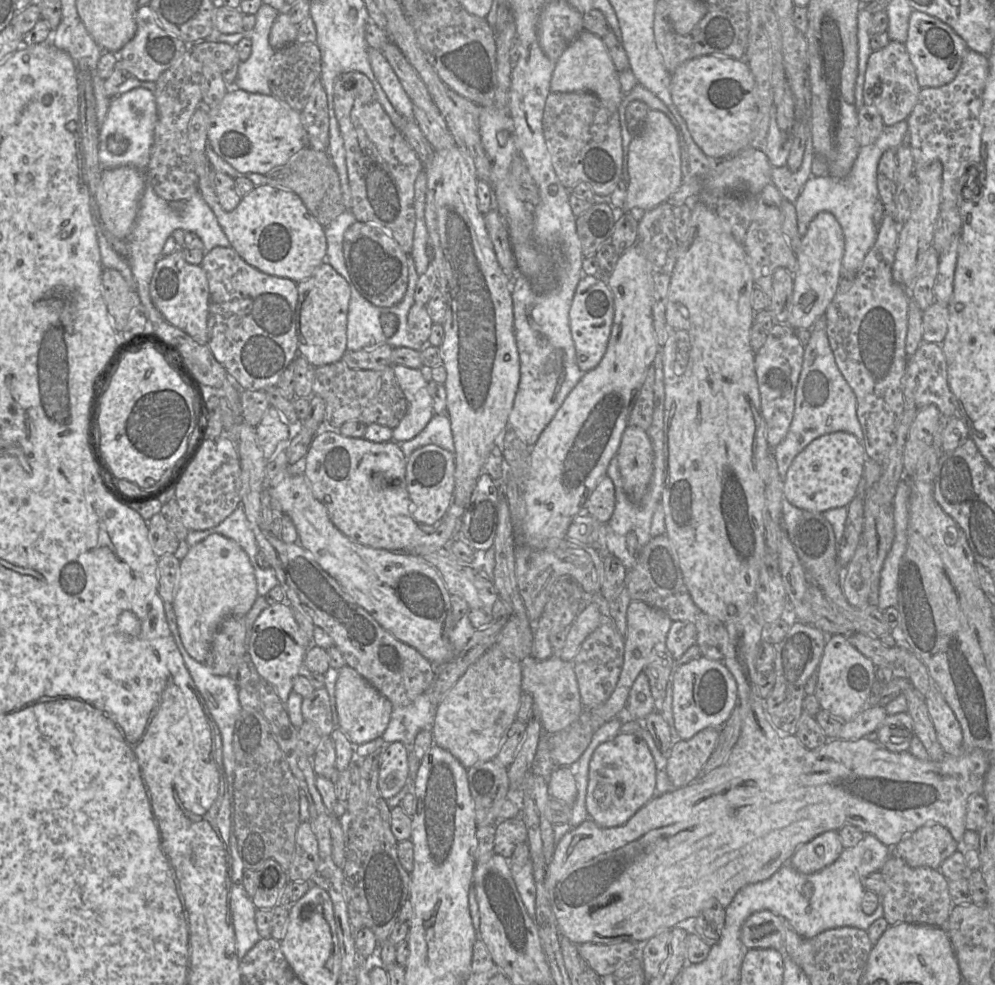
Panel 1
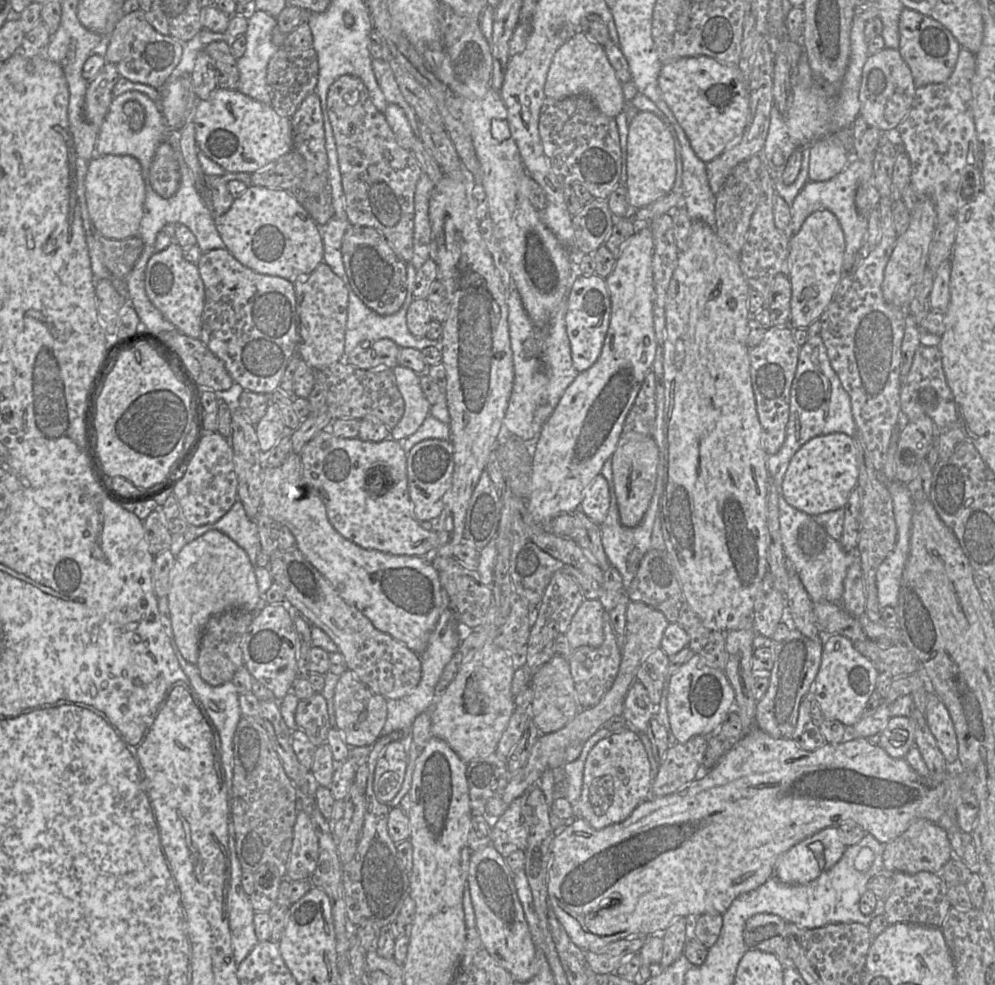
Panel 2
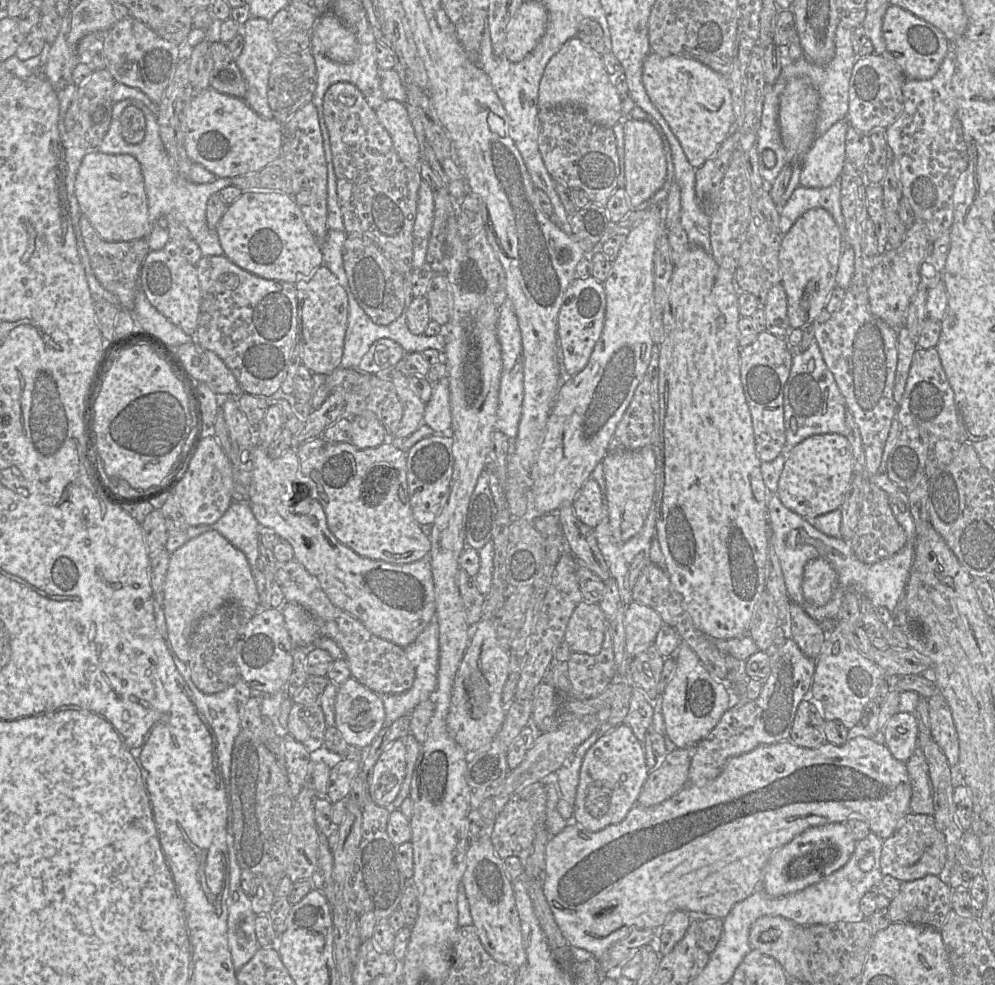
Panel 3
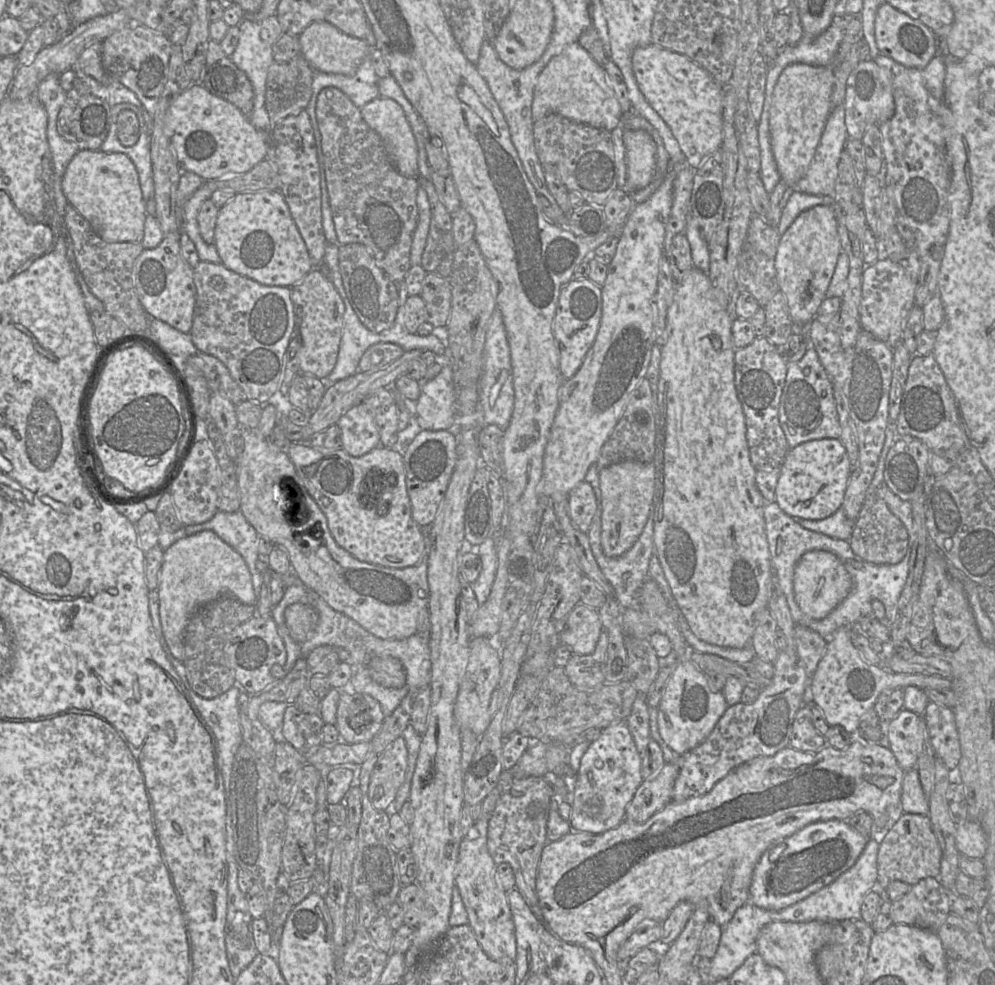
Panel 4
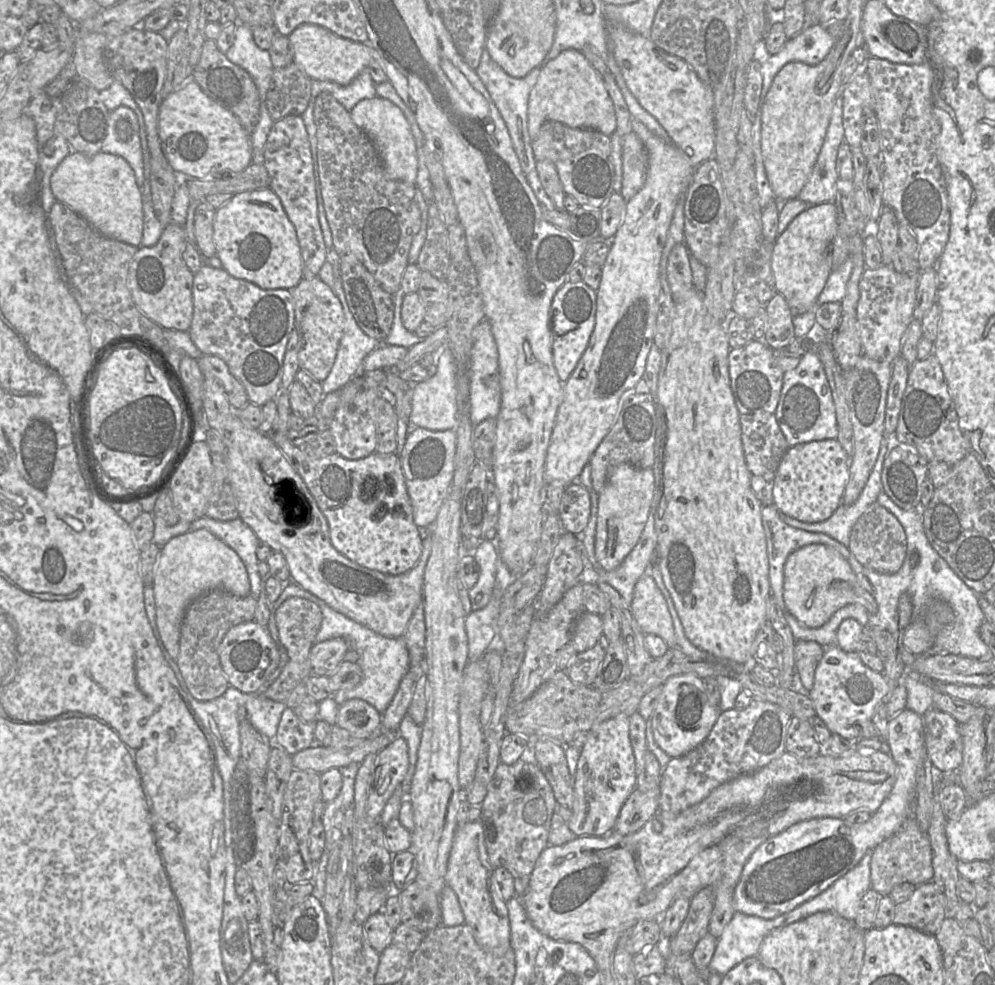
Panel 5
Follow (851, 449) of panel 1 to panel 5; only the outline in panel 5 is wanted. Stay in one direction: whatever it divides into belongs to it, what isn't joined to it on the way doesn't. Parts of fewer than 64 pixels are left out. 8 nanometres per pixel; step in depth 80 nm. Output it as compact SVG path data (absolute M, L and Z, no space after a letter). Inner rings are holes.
M837 439L816 440L789 447L773 480L773 505L779 512L802 522L827 520L842 503L849 480L849 459Z

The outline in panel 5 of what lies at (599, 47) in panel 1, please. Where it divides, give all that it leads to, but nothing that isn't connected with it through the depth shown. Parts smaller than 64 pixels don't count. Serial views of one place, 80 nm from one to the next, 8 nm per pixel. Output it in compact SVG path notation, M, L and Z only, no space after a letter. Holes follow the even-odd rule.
M567 49L540 70L528 99L528 132L533 141L541 126L548 121L570 128L599 131L611 136L616 129L616 116L611 98L601 77L581 51Z

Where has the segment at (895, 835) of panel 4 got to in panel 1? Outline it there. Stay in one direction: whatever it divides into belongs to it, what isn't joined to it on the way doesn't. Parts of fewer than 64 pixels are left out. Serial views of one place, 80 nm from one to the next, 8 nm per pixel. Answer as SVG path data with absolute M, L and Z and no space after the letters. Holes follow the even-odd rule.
M940 824L924 825L891 848L892 854L903 859L910 867L929 867L935 870L939 870L943 861L958 849L959 845L949 830Z

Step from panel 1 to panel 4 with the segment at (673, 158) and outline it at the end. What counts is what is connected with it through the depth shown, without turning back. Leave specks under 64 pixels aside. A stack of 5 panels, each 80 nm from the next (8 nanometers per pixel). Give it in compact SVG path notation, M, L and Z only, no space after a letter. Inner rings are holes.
M624 130L626 179L628 194L648 186L656 170L656 145L644 130Z

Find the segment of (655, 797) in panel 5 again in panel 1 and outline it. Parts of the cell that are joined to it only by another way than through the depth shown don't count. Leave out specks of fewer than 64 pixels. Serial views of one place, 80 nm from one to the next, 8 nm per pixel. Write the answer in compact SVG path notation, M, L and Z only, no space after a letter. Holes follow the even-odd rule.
M706 728L689 740L680 740L673 744L666 754L666 771L672 789L679 789L692 784L713 753L718 739L719 728Z

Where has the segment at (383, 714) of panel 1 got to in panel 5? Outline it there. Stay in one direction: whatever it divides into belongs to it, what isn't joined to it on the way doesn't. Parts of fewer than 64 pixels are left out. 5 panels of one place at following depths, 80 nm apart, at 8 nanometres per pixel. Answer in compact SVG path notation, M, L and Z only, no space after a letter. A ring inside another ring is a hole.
M353 698L338 707L336 725L355 738L367 739L380 730L382 714L368 702Z

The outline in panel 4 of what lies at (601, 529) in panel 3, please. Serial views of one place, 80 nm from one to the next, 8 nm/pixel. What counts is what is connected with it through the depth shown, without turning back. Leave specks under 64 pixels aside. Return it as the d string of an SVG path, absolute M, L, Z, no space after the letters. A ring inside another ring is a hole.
M593 464L589 467L584 481L589 483L596 496L597 509L593 516L590 528L588 529L587 536L589 539L589 544L592 550L592 553L597 561L601 571L603 572L607 581L613 586L615 591L615 598L618 600L619 604L623 609L638 606L637 605L637 592L639 591L642 584L648 579L648 568L650 559L654 553L654 522L657 506L660 502L661 491L656 491L653 502L649 511L647 522L643 528L642 533L633 544L633 546L627 550L625 553L618 557L607 557L601 547L601 491L599 487L599 472L596 464Z

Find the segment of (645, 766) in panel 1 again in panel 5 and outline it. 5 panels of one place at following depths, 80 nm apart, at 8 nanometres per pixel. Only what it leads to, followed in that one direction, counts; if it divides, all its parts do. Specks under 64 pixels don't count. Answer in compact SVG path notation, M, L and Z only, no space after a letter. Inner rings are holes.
M618 715L587 733L574 777L572 816L567 822L576 836L604 836L614 830L621 808L636 787L635 757L630 742L630 717Z

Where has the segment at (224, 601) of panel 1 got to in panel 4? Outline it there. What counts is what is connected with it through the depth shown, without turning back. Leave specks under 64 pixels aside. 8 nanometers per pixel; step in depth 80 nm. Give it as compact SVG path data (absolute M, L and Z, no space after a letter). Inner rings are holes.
M213 531L187 535L164 551L158 593L162 631L172 655L181 662L184 659L185 629L199 607L222 596L231 596L247 605L256 603L252 577L244 559Z

